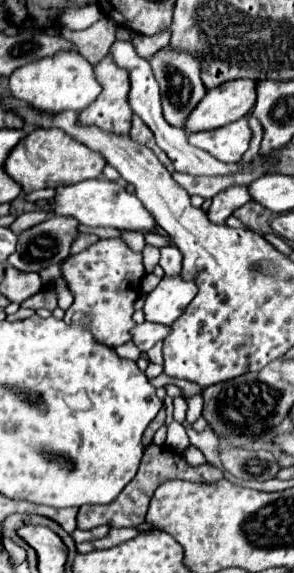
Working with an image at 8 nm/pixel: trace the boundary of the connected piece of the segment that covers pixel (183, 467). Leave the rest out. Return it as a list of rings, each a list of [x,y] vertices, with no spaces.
[[[151,444],[141,460],[139,472],[135,478],[129,483],[129,488],[125,488],[125,492],[121,492],[121,496],[117,496],[117,500],[113,500],[113,504],[105,504],[105,506],[81,506],[79,514],[77,514],[77,528],[81,530],[91,530],[95,526],[107,524],[107,526],[115,526],[115,528],[135,528],[139,524],[145,522],[145,512],[149,506],[149,500],[153,496],[153,492],[157,487],[167,480],[189,480],[189,482],[217,482],[223,480],[223,472],[211,464],[203,464],[199,468],[189,466],[181,454],[177,454],[175,450],[167,448],[167,446],[155,446]]]

